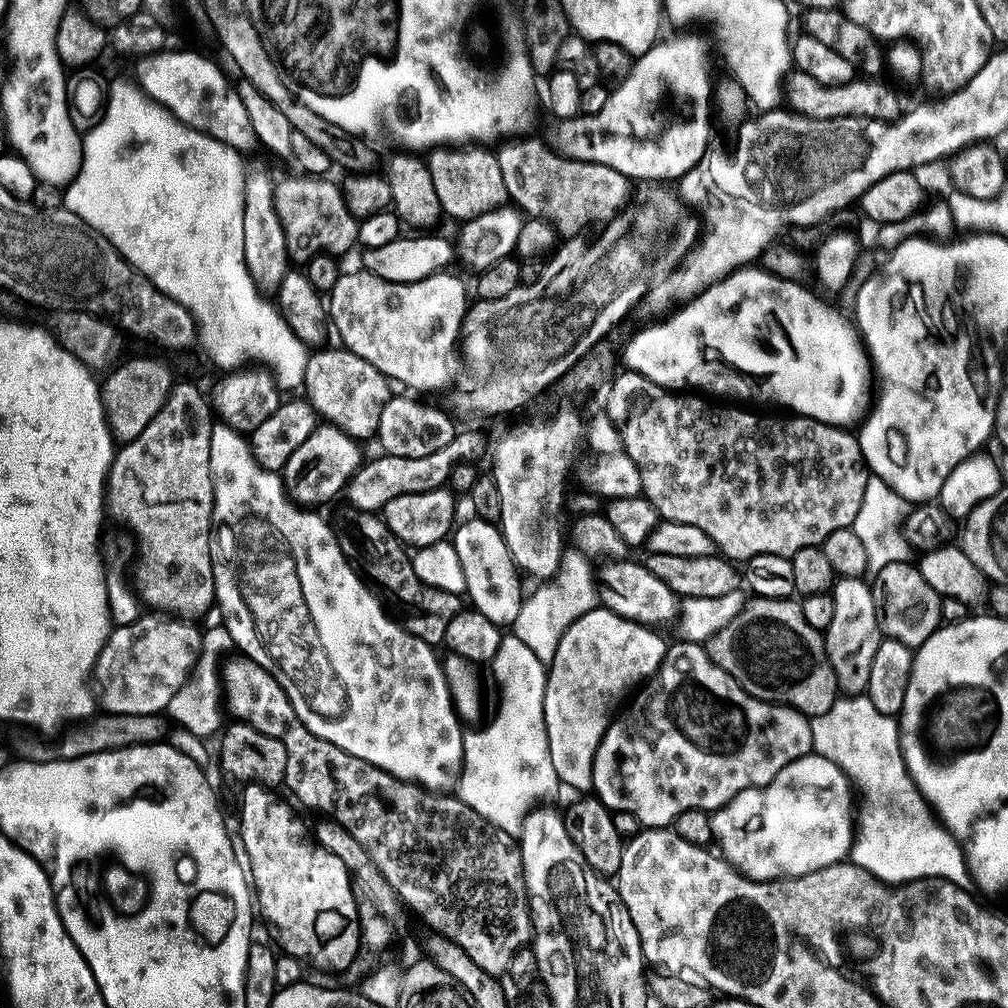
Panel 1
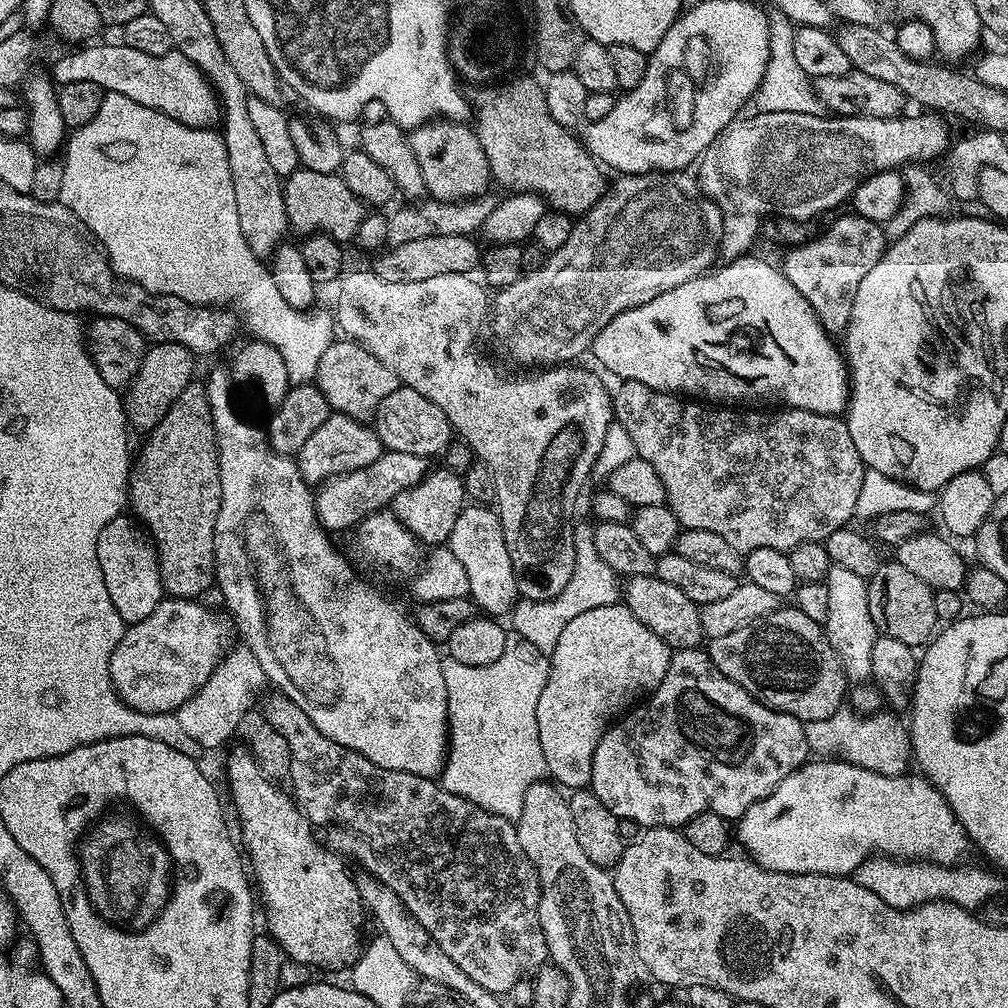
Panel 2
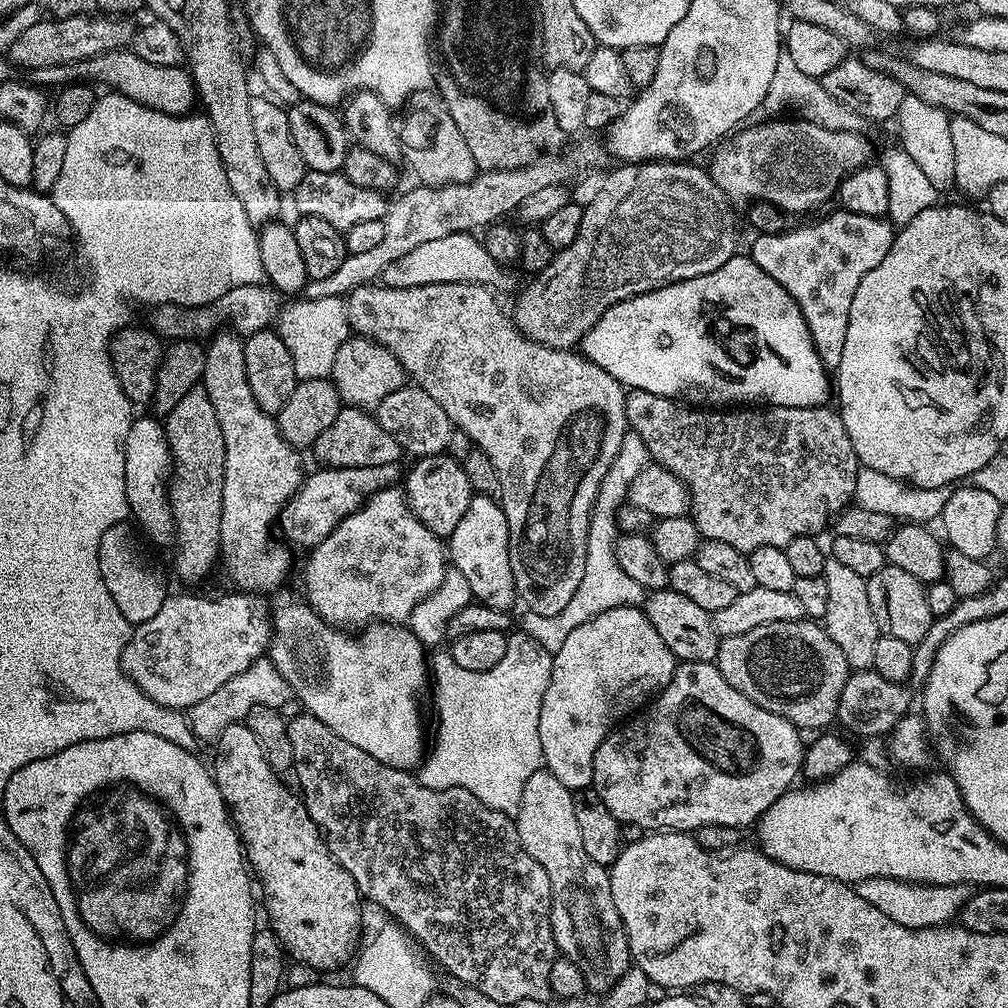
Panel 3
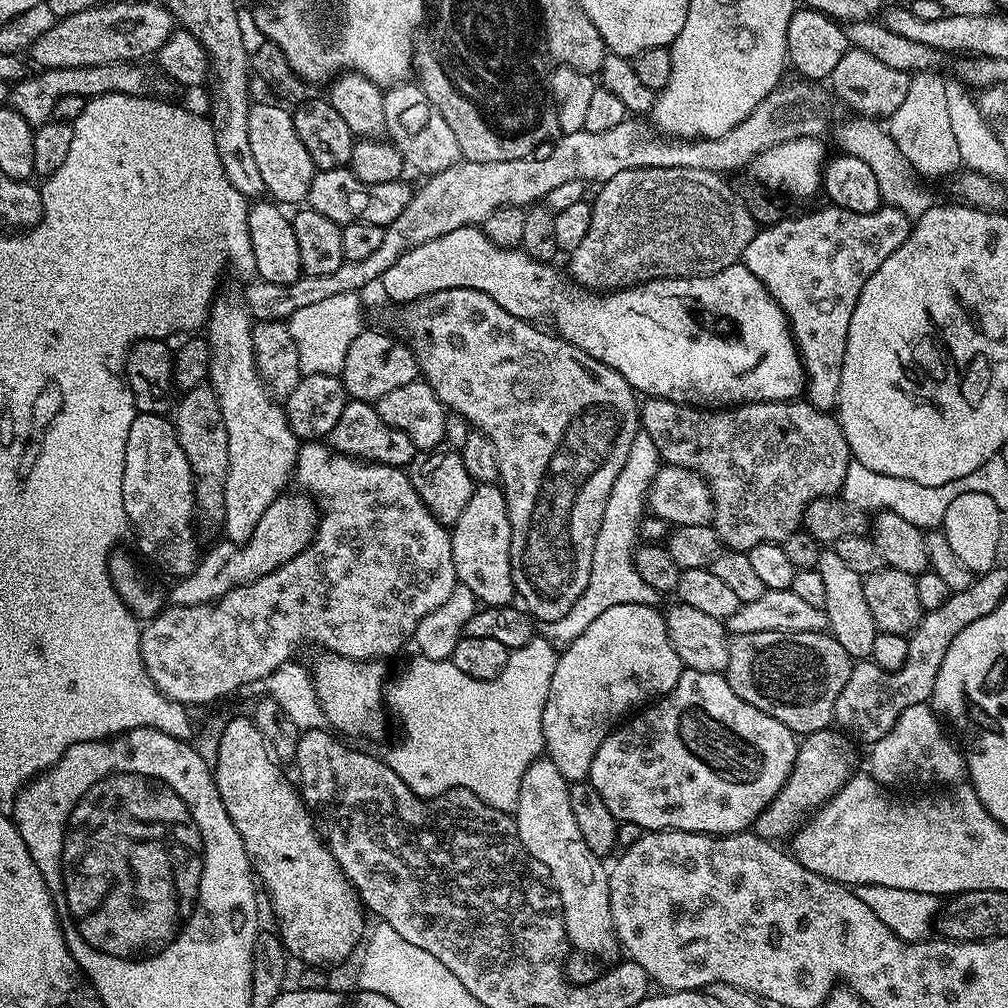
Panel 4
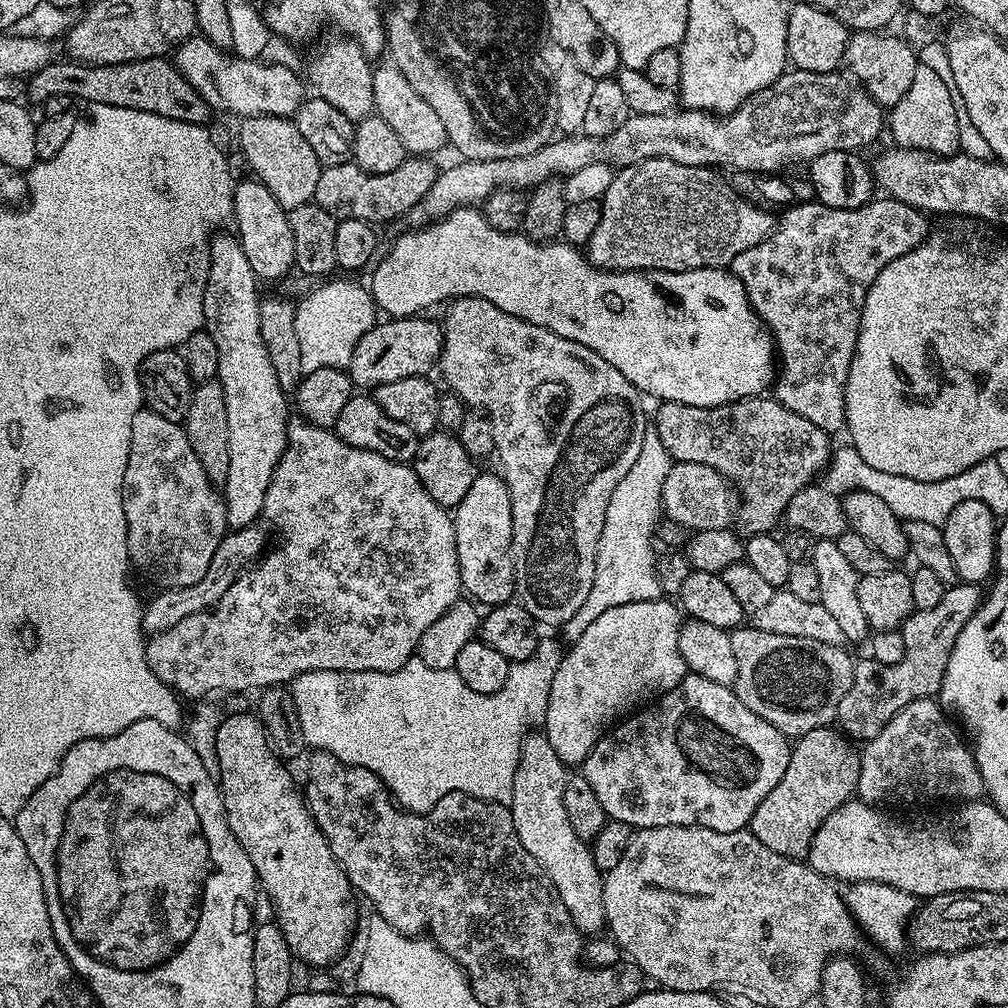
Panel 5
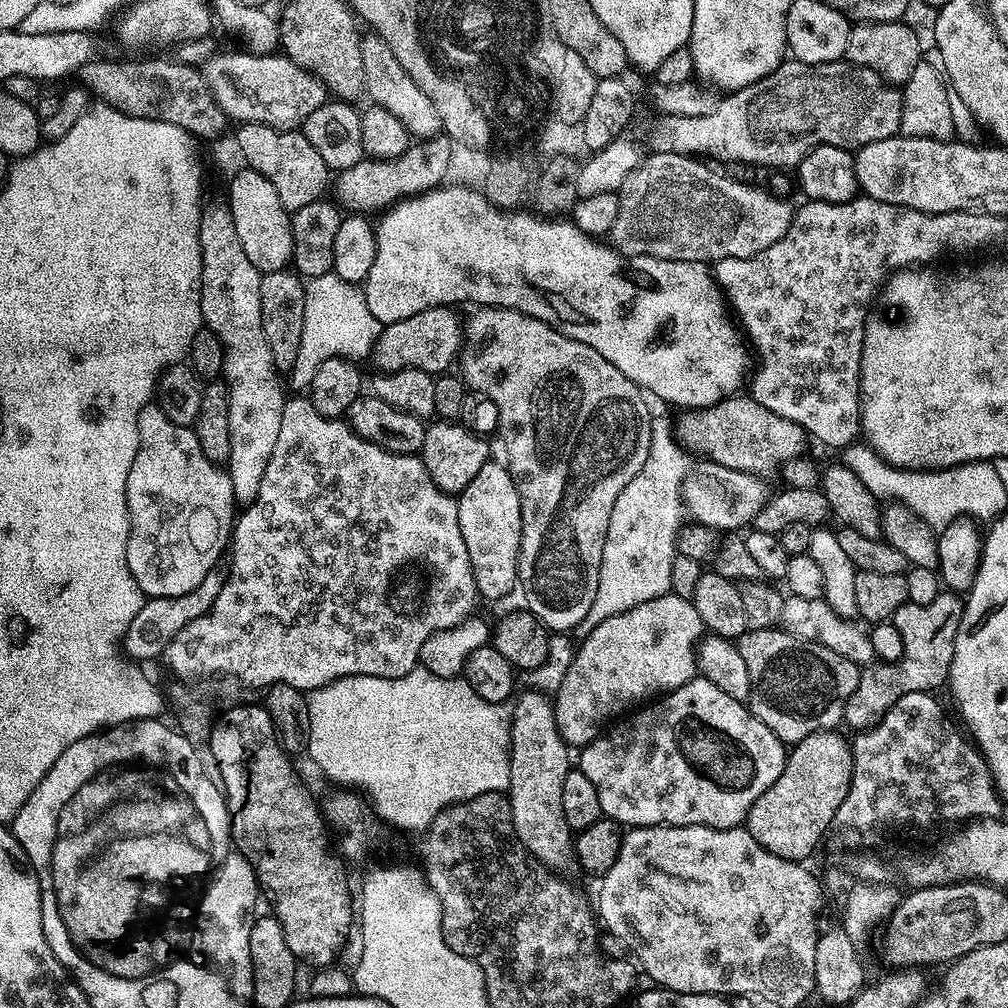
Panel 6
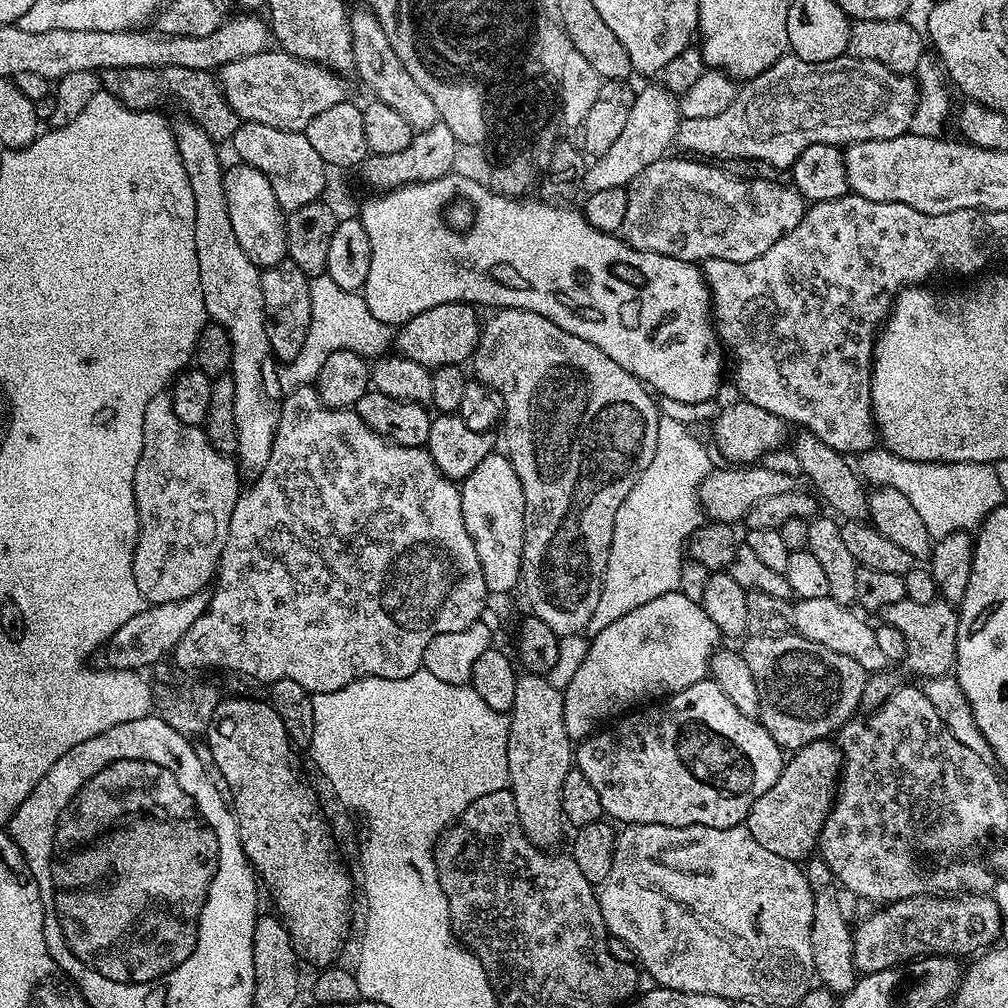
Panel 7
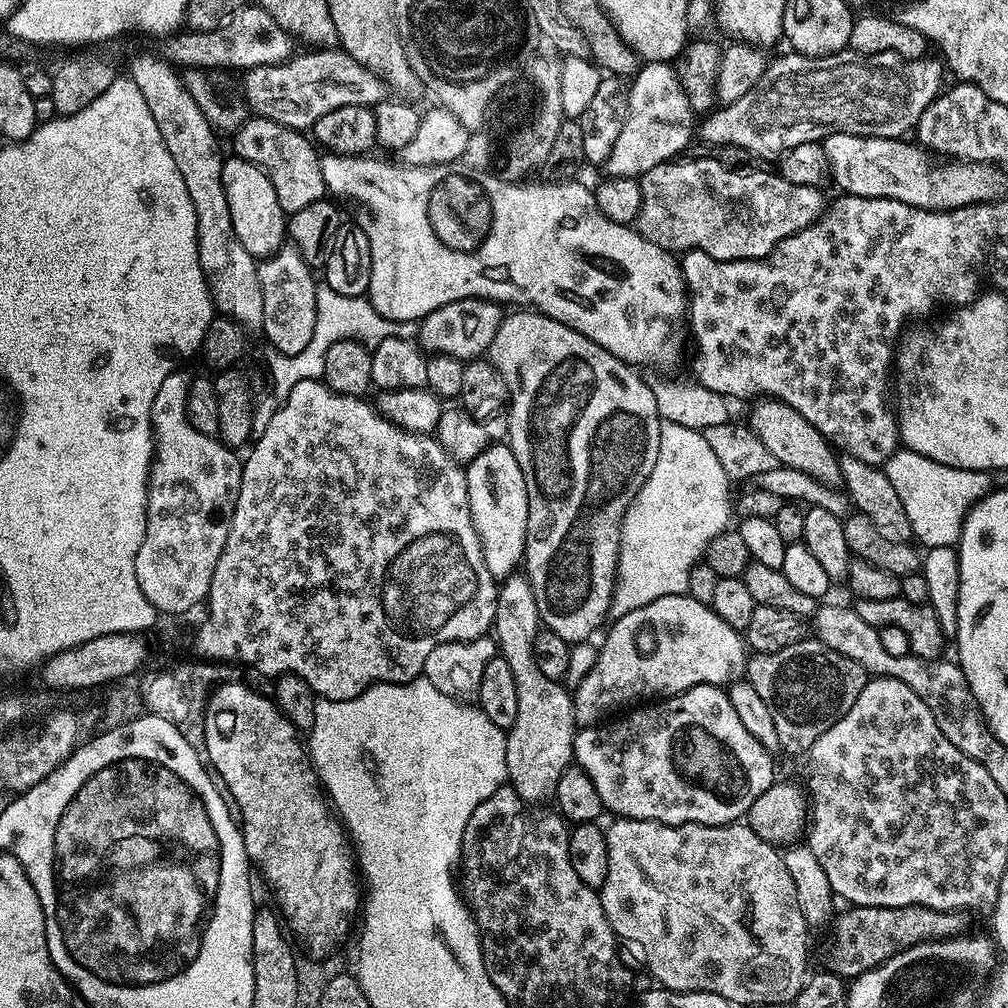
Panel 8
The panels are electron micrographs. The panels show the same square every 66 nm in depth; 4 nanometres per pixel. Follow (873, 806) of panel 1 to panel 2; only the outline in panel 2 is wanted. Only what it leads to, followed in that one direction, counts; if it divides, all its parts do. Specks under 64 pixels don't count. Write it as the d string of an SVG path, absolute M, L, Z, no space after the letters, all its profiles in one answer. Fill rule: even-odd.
M841 706L837 712L830 714L830 718L805 723L806 742L817 757L839 758L847 764L857 764L883 776L903 776L910 768L912 741L908 739L907 727L887 714L892 715L884 710L865 714L851 707ZM869 858L861 868L856 869L854 879L866 886L866 890L878 894L878 898L882 898L882 902L886 902L891 908L914 908L917 904L926 904L933 898L939 898L948 900L959 908L976 910L999 897L996 895L1004 888L1003 875L995 871L983 872L980 868L964 867L901 862L895 858Z

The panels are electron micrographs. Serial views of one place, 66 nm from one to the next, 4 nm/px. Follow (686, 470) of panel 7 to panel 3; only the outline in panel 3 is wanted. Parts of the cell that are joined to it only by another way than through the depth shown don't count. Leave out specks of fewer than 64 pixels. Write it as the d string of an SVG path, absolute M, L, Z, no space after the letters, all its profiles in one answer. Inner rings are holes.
M629 430L622 438L622 446L614 462L610 462L606 470L606 478L602 478L602 486L598 486L598 494L592 507L589 528L592 530L592 544L596 544L596 548L592 548L592 564L587 564L588 576L582 574L584 584L588 584L588 592L574 590L574 596L570 598L570 602L566 602L566 606L553 616L543 616L530 611L523 613L523 631L534 637L548 652L555 654L562 646L562 642L566 642L566 634L582 626L582 622L586 622L589 616L597 616L599 612L615 608L643 605L646 591L618 566L613 556L613 545L618 537L618 513L629 495L630 485L638 478L640 471L649 467L649 464L650 457L642 438L637 432ZM600 560L604 560L604 564L600 564Z

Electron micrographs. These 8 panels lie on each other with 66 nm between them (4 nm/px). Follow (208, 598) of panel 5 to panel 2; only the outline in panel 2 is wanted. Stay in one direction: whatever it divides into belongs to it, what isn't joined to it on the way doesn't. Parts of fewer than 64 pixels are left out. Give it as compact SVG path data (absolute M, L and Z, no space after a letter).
M386 450L377 460L370 462L370 466L362 466L362 470L347 472L324 481L315 493L316 518L320 527L332 534L344 532L347 528L348 531L355 529L361 520L391 505L392 499L402 494L402 490L418 486L418 482L422 482L422 478L428 475L429 471L429 457Z

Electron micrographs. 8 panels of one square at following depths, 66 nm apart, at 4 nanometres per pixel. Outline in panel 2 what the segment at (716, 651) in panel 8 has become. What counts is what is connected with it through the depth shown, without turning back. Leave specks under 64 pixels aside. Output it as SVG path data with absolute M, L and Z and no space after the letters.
M623 602L586 610L586 614L578 614L578 618L566 625L548 661L546 686L542 698L538 698L538 738L542 742L544 766L547 775L561 789L587 789L591 785L594 750L598 750L598 742L602 742L614 721L641 699L639 696L643 692L655 692L662 678L666 678L671 661L668 643L658 638L654 630L642 626Z

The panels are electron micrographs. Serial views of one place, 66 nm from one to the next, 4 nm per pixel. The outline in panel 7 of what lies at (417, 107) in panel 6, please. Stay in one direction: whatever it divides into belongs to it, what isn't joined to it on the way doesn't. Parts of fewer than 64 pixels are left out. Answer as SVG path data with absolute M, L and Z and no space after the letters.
M361 6L357 12L353 11L348 17L350 30L352 31L352 41L354 42L354 60L356 67L355 75L360 75L360 80L372 91L371 95L375 99L386 102L386 106L391 106L406 122L410 122L413 130L423 130L432 127L437 123L437 114L434 102L425 91L410 78L410 73L406 71L406 66L394 54L394 46L390 46L390 38L386 38L386 30L382 30L382 22L367 6Z

